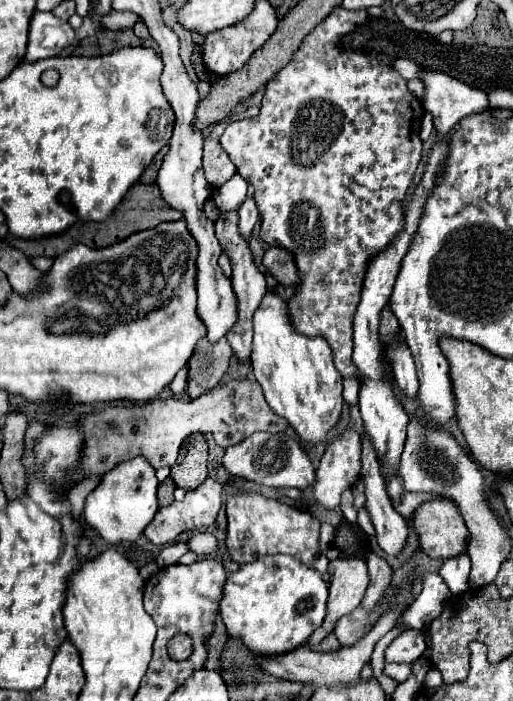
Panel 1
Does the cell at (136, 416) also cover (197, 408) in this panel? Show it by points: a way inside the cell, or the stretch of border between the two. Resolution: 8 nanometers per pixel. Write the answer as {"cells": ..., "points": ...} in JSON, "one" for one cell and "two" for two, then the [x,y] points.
{"cells":"one","points":[[142,426]]}

